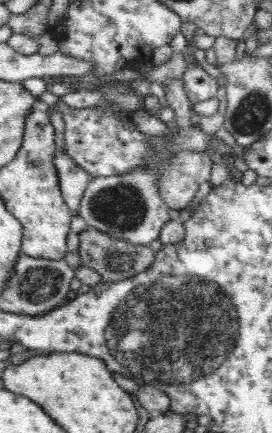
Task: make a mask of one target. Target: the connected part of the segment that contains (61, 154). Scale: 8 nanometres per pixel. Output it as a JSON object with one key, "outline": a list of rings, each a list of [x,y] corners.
{"outline":[[[55,151],[53,163],[59,174],[59,185],[66,205],[72,212],[78,211],[85,188],[93,179],[92,175],[77,165],[65,151]]]}

